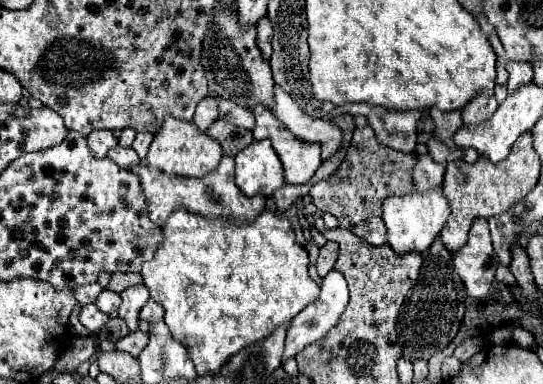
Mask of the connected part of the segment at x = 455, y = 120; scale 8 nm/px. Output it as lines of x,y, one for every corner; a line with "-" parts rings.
432,106
430,110
430,116
436,124
436,130
434,134
440,136
440,140
448,146
454,146
454,134
458,130
458,126
462,126
462,110
452,110
452,112
442,112
438,110
436,106

